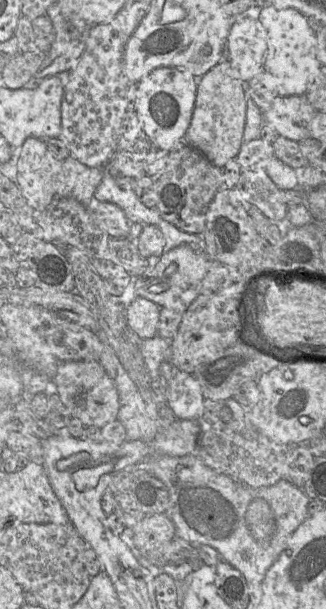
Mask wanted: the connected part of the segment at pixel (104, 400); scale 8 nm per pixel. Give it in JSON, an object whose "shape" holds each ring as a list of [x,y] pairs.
{"shape":[[[98,360],[61,362],[55,375],[51,379],[51,392],[56,392],[71,418],[79,419],[82,424],[102,428],[106,424],[117,420],[119,410],[119,395],[113,380],[108,376]]]}

